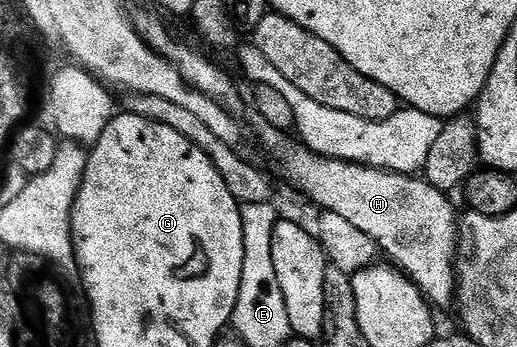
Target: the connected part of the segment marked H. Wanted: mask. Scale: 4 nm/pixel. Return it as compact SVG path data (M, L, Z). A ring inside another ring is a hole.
M262 125L261 126L261 142L265 145L265 150L269 154L274 154L275 157L281 161L281 170L285 173L285 178L294 186L297 190L302 190L315 205L321 206L322 211L333 211L338 213L339 216L343 216L348 223L355 224L356 228L359 228L364 235L369 236L371 240L376 242L377 249L382 255L389 257L386 258L396 269L406 273L413 279L413 283L416 284L421 290L421 293L429 299L430 303L434 307L437 306L450 306L452 307L455 302L455 295L457 292L457 267L455 263L459 258L459 214L457 218L457 210L449 203L450 195L446 191L435 188L430 182L425 181L424 177L414 176L411 174L396 174L390 170L380 170L379 168L371 168L370 166L360 166L354 162L346 162L344 157L337 156L337 158L324 158L324 153L318 152L316 149L310 148L300 141L294 140L289 142L290 135L284 130L276 130L273 126Z

